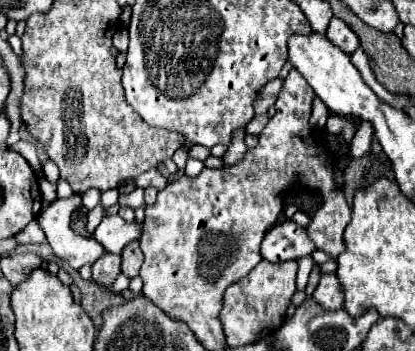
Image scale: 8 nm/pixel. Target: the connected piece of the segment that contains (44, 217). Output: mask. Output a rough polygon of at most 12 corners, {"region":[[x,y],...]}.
{"region":[[79,195],[57,199],[37,217],[53,253],[73,269],[107,253],[71,231]]}

